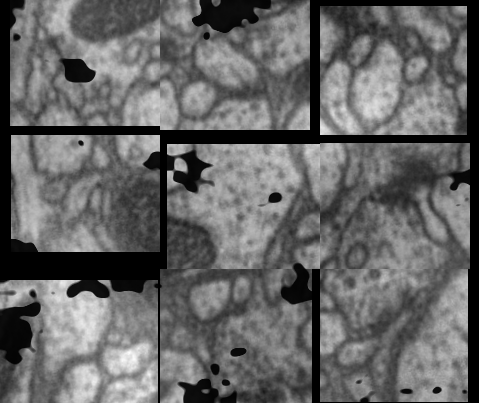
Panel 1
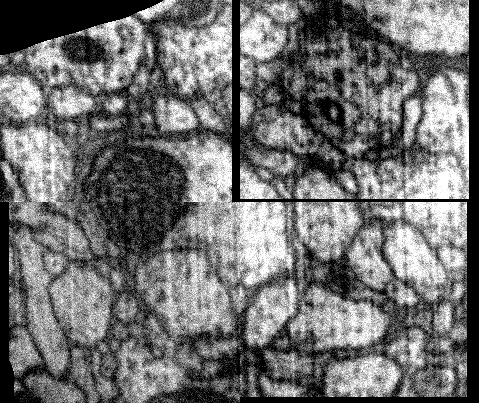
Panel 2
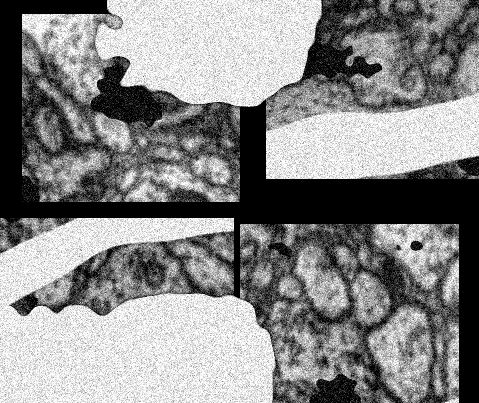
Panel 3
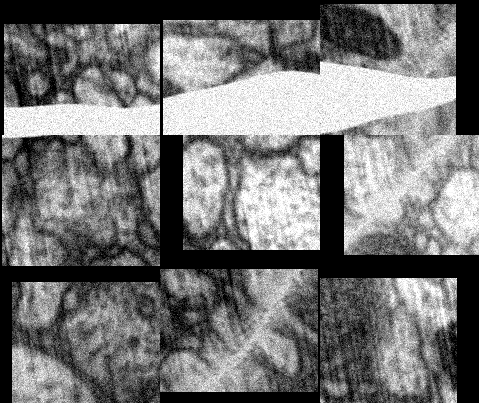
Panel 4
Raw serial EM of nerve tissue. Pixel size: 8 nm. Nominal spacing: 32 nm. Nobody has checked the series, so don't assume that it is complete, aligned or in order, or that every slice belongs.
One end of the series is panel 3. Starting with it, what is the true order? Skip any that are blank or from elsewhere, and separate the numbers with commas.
3, 4, 2, 1

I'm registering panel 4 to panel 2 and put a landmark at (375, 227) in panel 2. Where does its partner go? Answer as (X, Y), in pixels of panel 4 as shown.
(131, 175)

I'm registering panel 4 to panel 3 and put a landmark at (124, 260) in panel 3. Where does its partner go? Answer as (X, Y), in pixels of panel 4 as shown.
(115, 288)

